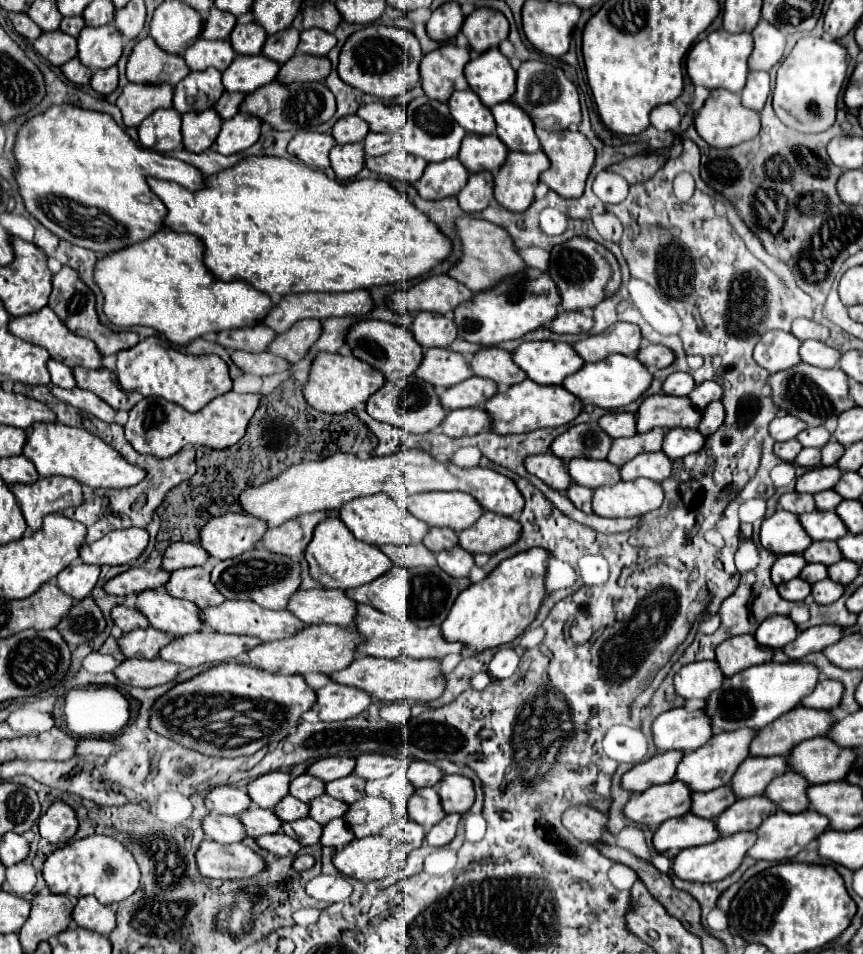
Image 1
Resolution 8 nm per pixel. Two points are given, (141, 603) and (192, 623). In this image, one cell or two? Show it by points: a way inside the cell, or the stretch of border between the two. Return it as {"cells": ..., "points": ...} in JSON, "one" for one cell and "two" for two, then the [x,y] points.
{"cells":"one","points":[[179,617]]}

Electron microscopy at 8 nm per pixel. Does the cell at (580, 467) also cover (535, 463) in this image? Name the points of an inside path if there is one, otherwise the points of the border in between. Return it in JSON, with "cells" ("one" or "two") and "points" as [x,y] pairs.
{"cells":"two","points":[[567,463],[566,468],[568,469],[568,474],[572,477],[573,481]]}

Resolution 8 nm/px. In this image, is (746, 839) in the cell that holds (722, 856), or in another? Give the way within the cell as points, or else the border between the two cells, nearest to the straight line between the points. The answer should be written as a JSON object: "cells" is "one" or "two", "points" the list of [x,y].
{"cells":"one","points":[[731,848]]}

